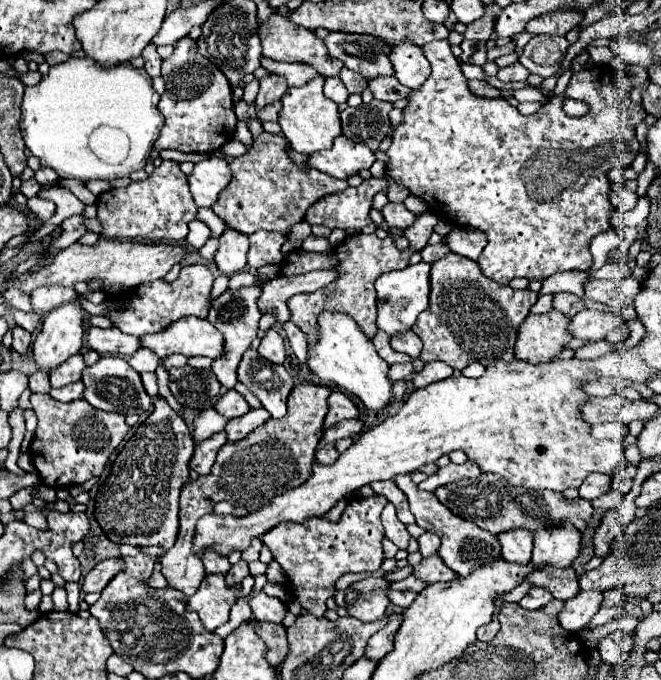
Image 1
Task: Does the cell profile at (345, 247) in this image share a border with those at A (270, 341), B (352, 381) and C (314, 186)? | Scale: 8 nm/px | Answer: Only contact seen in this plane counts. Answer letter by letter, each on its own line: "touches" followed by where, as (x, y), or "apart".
A: apart
B: touches (343, 314)
C: apart

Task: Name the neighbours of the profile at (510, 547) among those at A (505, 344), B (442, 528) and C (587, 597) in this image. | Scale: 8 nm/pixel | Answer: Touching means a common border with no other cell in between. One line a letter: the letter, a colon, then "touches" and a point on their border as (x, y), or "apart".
A: apart
B: touches (500, 545)
C: apart

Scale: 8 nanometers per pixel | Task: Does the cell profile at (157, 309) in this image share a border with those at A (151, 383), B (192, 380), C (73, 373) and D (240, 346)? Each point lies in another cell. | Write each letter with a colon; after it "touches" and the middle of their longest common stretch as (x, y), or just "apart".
A: apart
B: apart
C: apart
D: touches (210, 308)

